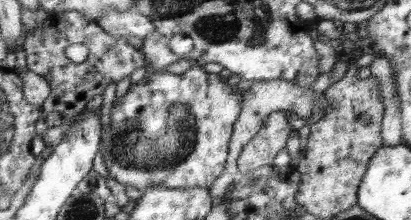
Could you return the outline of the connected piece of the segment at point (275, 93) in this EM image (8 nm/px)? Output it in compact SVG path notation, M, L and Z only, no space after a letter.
M273 79L270 81L255 81L251 89L247 89L243 93L243 102L245 103L242 105L241 116L234 125L233 136L230 138L229 160L226 162L225 172L206 191L211 195L212 200L218 197L223 198L226 195L227 188L241 177L239 168L237 168L237 159L240 157L243 147L259 132L263 120L275 112L291 112L307 121L315 112L315 106L317 106L315 102L316 92L310 88L300 87L293 81Z

